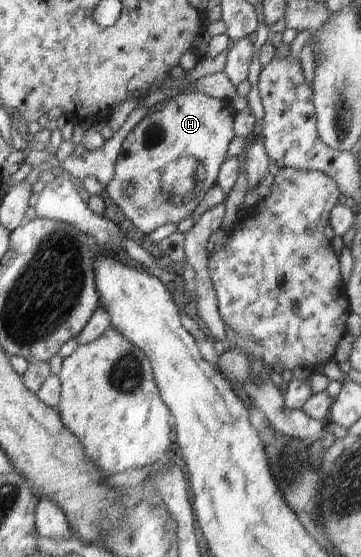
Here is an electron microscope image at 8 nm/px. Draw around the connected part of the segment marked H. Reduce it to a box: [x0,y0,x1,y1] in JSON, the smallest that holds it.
[106,91,235,235]

